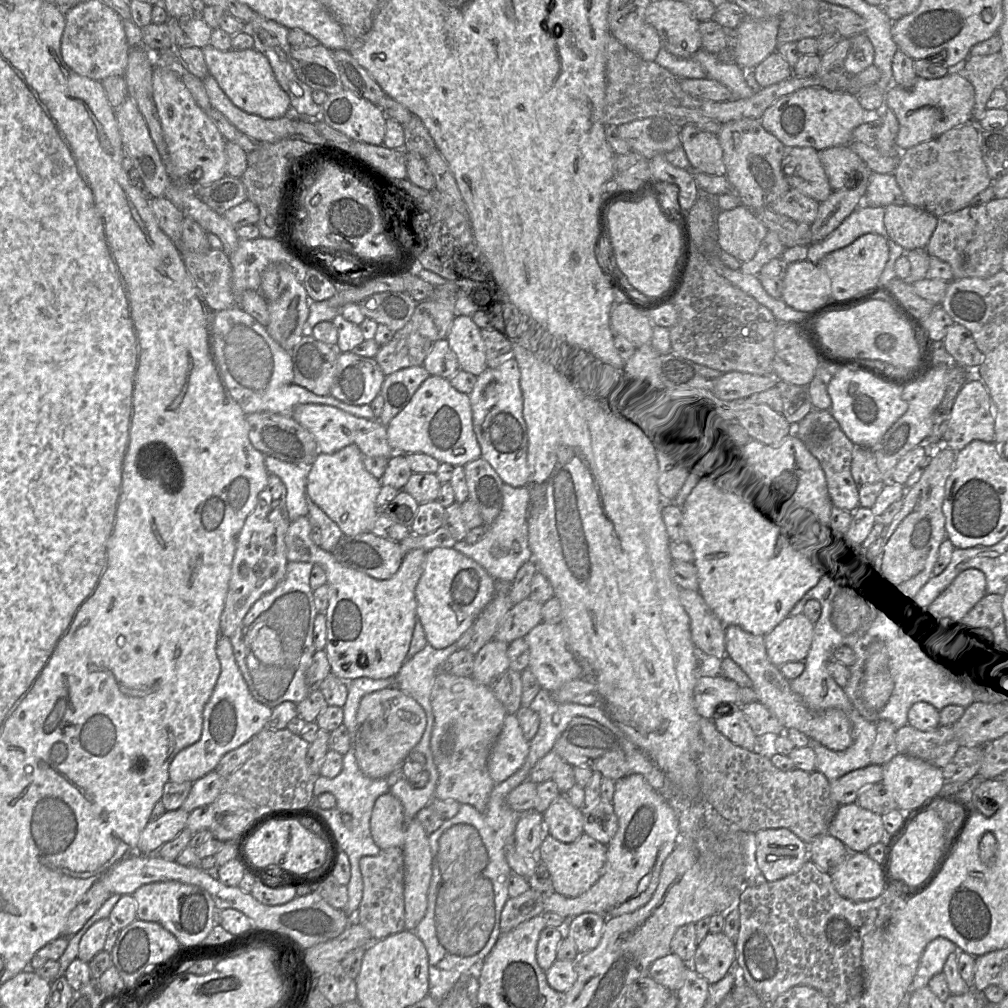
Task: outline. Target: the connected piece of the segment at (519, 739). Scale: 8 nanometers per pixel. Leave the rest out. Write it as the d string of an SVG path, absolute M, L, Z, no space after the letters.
M507 714L504 719L502 730L492 748L488 761L489 775L494 784L500 784L516 773L516 771L523 765L528 753L529 741L525 739L516 716Z

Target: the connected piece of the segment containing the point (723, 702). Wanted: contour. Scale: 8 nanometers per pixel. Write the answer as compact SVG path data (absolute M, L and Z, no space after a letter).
M721 675L699 677L694 688L694 704L702 717L714 720L728 713L727 704L739 703L739 686Z

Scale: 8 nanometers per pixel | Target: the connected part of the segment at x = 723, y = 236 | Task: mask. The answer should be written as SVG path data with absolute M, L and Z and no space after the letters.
M743 205L717 215L718 245L741 263L755 256L767 232L754 212Z

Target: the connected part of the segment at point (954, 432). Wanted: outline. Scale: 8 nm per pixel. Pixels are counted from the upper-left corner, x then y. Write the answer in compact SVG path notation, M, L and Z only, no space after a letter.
M967 381L955 399L947 429L942 438L942 446L959 452L974 440L995 443L995 416L995 404L983 381Z

